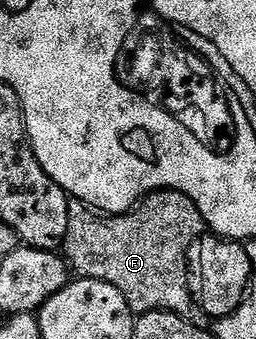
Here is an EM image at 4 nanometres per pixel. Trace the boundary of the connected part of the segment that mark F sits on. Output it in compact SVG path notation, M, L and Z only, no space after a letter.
M154 190L128 212L120 216L98 214L81 200L70 199L67 218L67 238L63 256L68 266L78 277L87 280L102 280L115 286L127 298L133 313L174 312L176 316L192 317L195 312L191 291L191 264L185 255L190 255L199 237L206 231L205 220L199 214L195 202L182 192Z

